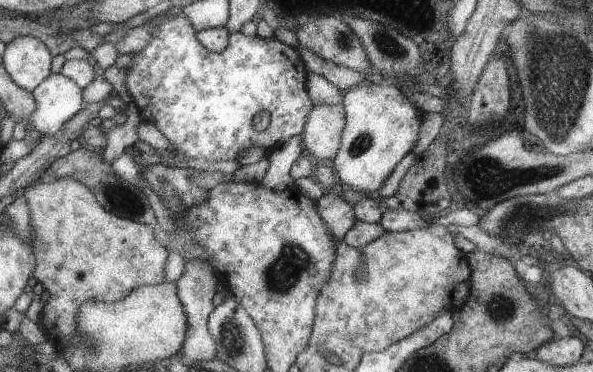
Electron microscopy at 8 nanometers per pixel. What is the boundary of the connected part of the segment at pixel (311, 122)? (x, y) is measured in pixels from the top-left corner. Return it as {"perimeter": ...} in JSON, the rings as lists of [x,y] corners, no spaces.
{"perimeter":[[[341,103],[317,105],[311,108],[307,117],[302,132],[306,152],[311,158],[332,159],[343,137],[345,124],[343,105]]]}

